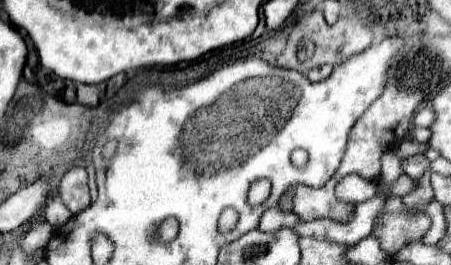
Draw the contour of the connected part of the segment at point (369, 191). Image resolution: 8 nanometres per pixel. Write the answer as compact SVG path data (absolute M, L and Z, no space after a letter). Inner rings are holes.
M355 174L345 176L345 178L337 184L337 196L339 196L341 200L345 200L345 202L359 204L359 202L365 202L365 200L373 198L375 194L377 194L377 182L359 178L359 176L355 176Z

